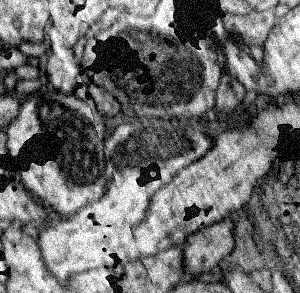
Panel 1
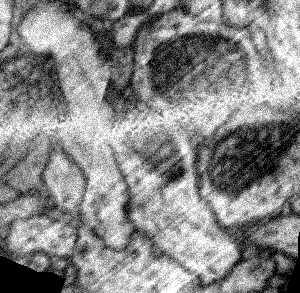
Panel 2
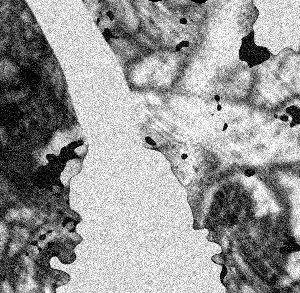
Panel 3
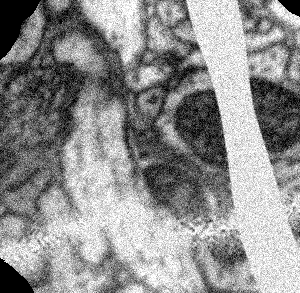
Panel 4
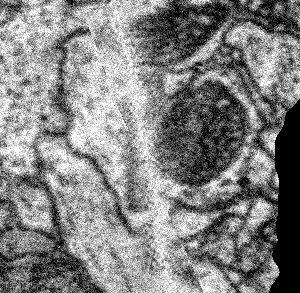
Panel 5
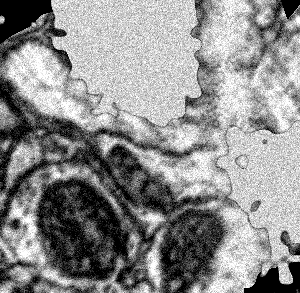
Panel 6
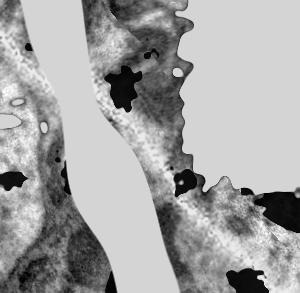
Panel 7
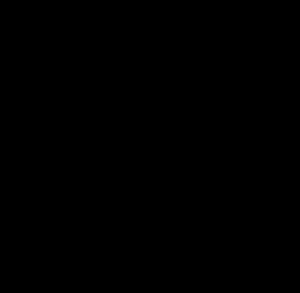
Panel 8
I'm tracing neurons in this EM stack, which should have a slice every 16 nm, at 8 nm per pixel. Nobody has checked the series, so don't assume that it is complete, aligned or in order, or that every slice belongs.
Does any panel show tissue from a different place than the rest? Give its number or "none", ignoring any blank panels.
7

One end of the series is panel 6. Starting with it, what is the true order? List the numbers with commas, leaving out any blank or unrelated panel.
6, 5, 2, 1, 4, 3

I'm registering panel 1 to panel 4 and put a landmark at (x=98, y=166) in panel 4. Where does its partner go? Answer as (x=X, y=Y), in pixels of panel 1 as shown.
(x=205, y=189)

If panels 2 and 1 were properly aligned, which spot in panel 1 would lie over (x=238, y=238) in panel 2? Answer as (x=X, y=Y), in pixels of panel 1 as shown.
(x=48, y=222)

